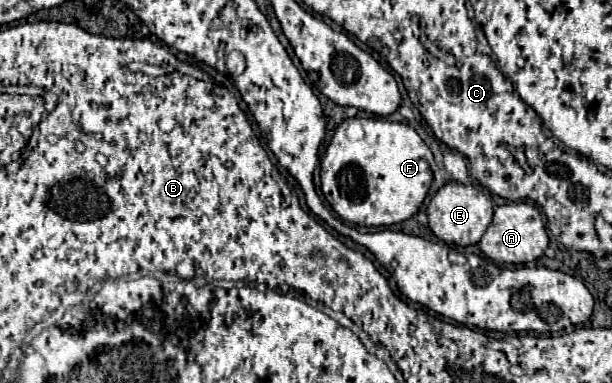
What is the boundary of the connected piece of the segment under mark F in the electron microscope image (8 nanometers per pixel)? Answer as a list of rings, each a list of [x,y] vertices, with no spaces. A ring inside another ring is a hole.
[[[349,118],[337,126],[321,160],[321,190],[337,216],[357,226],[391,226],[411,218],[433,182],[433,154],[403,122]]]

